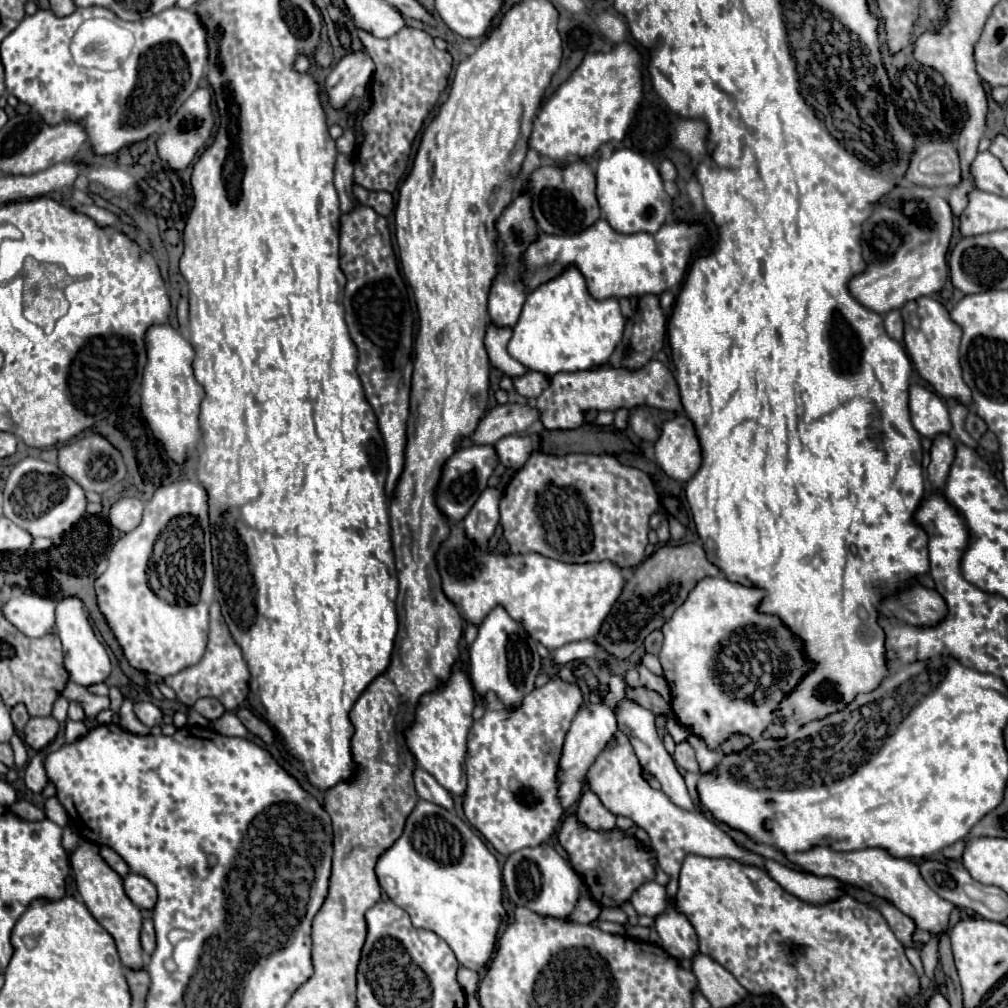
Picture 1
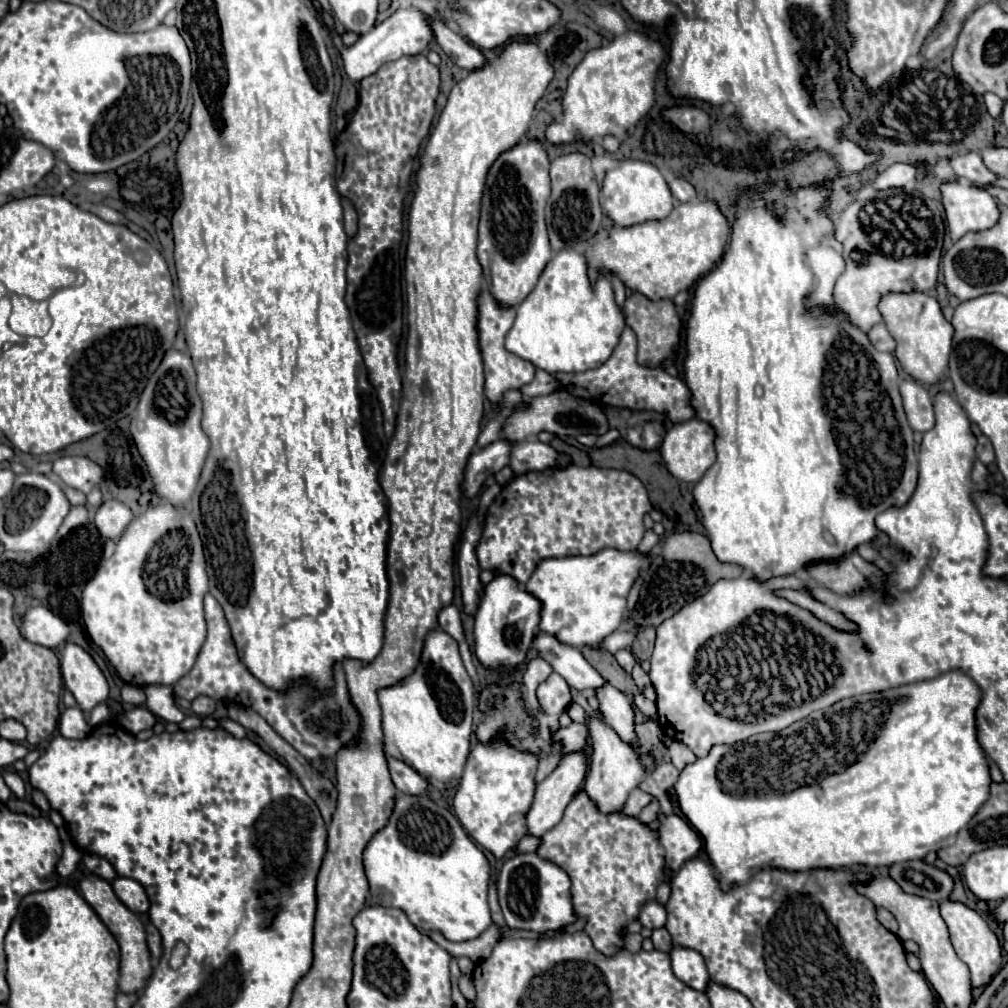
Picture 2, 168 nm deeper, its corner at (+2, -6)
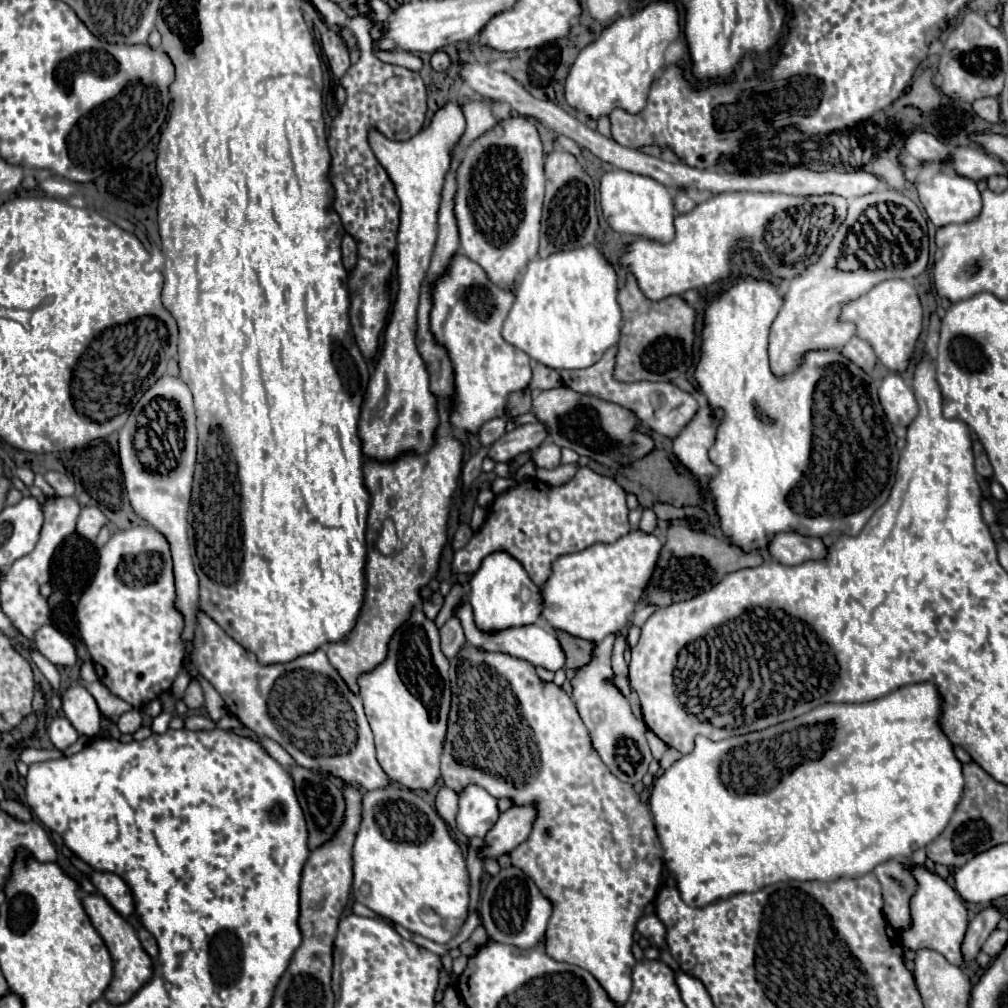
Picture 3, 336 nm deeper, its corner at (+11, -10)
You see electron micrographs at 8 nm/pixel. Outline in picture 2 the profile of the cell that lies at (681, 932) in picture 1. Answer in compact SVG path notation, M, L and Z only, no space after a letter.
M675 945L669 955L671 955L673 973L683 983L689 983L689 987L697 991L705 991L705 983L709 983L709 973L703 963L703 957L695 949L679 947L679 945Z

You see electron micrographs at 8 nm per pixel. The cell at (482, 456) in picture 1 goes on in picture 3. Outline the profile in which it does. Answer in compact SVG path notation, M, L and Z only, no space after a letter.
M544 423L520 425L514 431L502 435L492 447L490 457L494 461L512 461L522 453L538 449L548 437L548 427Z

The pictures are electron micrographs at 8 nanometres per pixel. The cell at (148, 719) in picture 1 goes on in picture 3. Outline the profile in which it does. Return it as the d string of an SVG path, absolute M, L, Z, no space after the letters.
M128 711L128 713L124 713L124 715L118 719L116 725L118 725L120 733L134 733L134 731L140 729L140 725L142 725L140 711Z

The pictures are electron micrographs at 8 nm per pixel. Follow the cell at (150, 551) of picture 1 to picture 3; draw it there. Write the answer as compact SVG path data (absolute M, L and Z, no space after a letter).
M132 527L114 533L100 549L96 577L80 597L78 627L82 641L92 655L96 673L114 695L128 701L134 709L142 709L146 703L168 691L182 669L184 643L180 639L180 631L184 627L184 617L176 611L174 597L176 593L168 541L154 527Z

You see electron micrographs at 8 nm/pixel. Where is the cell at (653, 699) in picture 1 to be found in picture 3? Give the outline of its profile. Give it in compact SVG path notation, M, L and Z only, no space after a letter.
M556 631L556 637L560 641L560 647L566 655L566 669L578 669L592 657L592 643L574 635L568 635L564 631Z

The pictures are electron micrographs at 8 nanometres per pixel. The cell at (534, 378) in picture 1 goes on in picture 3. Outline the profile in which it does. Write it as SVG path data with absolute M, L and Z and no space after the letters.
M534 363L532 371L534 371L534 377L532 377L530 389L552 389L552 387L562 385L560 373L556 369L550 369L542 363Z

